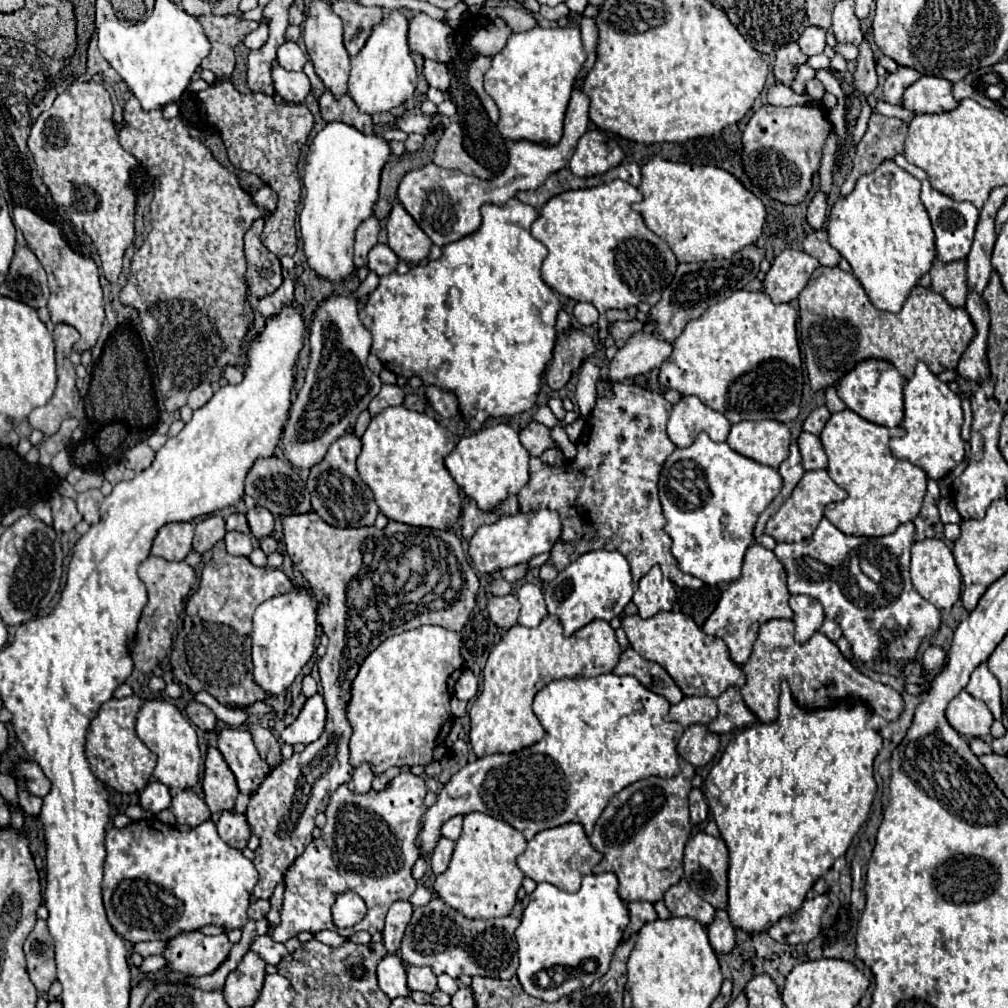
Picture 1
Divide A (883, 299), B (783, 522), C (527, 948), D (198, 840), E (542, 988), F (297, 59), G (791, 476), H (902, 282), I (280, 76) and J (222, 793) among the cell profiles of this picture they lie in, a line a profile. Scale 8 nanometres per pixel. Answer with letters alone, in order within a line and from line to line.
A H
B
C E
D
F
G
I
J

